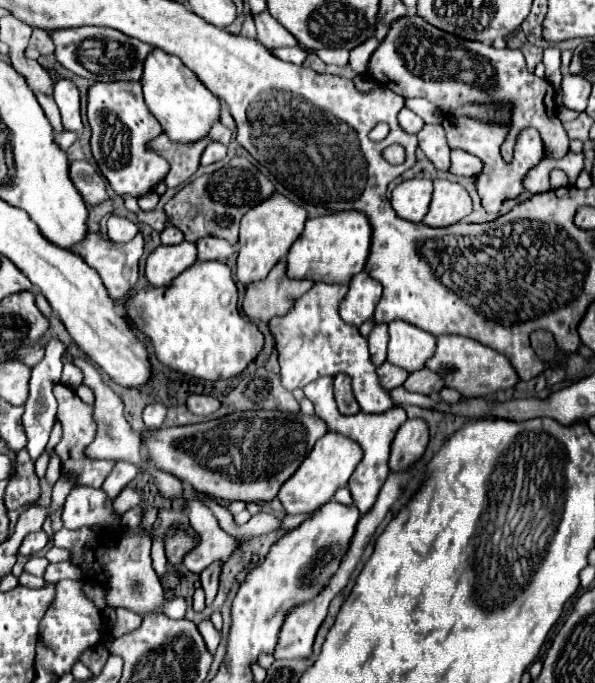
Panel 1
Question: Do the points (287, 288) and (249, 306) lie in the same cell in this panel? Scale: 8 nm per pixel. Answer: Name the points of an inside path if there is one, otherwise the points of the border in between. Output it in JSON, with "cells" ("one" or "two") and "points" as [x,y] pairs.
{"cells":"one","points":[[256,306]]}

